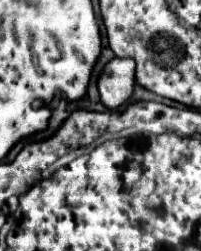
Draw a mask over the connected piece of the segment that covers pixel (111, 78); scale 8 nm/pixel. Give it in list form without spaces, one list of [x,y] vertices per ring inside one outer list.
[[[112,58],[98,76],[98,92],[106,108],[114,110],[124,104],[134,90],[134,60]]]

